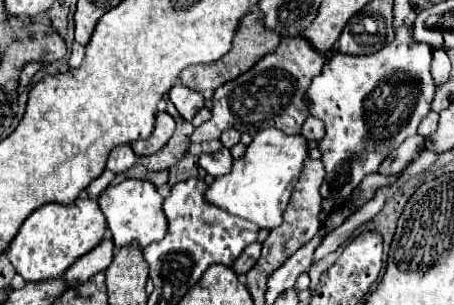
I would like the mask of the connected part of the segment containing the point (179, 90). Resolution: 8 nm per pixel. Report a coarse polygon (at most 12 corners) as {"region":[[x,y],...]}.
{"region":[[181,82],[169,100],[189,122],[203,108],[203,94]]}

